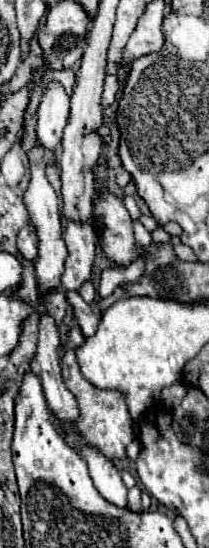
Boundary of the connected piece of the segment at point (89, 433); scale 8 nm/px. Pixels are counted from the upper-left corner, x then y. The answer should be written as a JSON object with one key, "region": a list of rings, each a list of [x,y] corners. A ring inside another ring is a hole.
{"region":[[[72,319],[72,327],[66,335],[64,341],[64,355],[62,355],[62,379],[66,383],[66,387],[76,395],[78,399],[78,407],[80,407],[80,419],[78,419],[78,431],[76,435],[66,435],[66,441],[70,443],[70,447],[78,449],[80,443],[80,435],[84,439],[84,443],[90,443],[94,447],[98,447],[104,455],[108,455],[108,459],[120,459],[126,455],[126,445],[132,443],[134,439],[134,431],[132,431],[132,417],[128,413],[128,405],[126,405],[126,395],[122,391],[104,391],[94,387],[88,379],[84,379],[80,367],[78,367],[78,359],[76,359],[76,349],[84,345],[84,335],[78,327],[78,319]]]}

